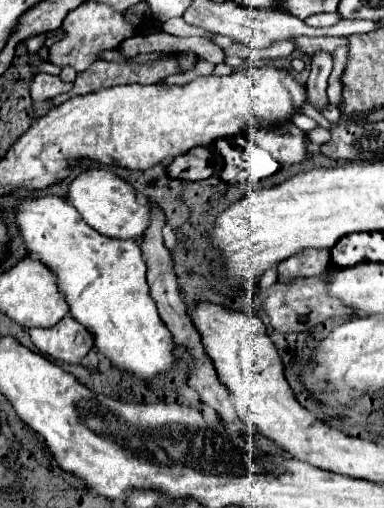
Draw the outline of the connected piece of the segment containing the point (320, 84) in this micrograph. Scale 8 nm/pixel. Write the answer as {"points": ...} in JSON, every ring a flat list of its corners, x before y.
{"points":[[318,52,312,56,312,70,306,82,308,90,308,100,316,110,322,110,328,104,326,98,326,82,332,72,332,56,326,52]]}

